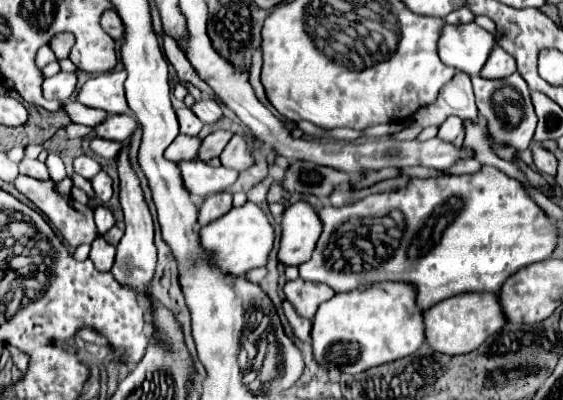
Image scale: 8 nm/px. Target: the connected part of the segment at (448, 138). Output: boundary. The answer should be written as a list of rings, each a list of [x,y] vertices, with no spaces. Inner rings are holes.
[[[449,116],[449,118],[439,126],[437,138],[445,140],[445,142],[449,142],[449,144],[461,146],[461,144],[463,144],[463,128],[461,128],[461,120],[455,118],[455,116]]]

